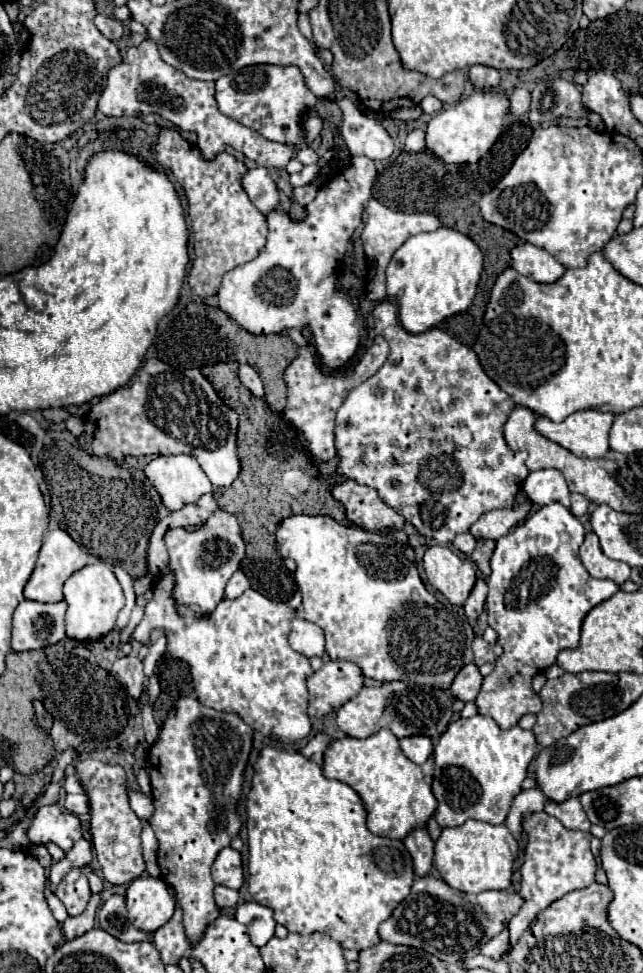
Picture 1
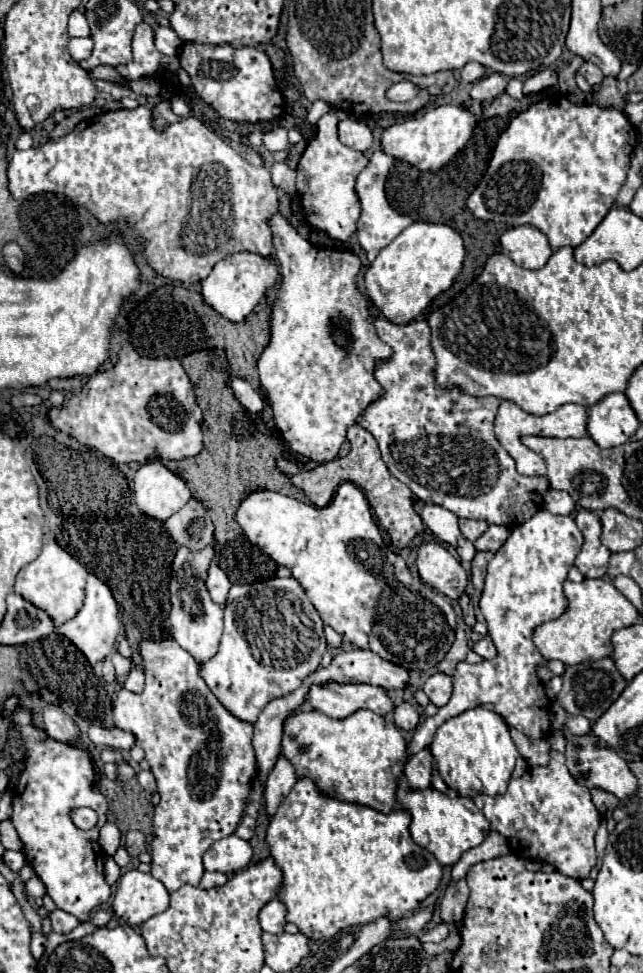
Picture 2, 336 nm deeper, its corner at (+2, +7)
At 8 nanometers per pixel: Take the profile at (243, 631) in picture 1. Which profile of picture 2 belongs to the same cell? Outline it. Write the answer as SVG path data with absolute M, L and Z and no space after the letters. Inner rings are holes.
M272 578L272 582L254 586L234 584L226 600L220 648L210 662L200 664L202 680L226 710L254 724L270 700L298 688L320 666L326 650L322 628L324 622L298 580ZM246 596L250 596L250 602Z

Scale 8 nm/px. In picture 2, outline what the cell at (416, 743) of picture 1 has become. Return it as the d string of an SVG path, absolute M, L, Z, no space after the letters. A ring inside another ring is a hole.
M404 702L404 704L396 706L394 720L396 720L396 726L402 728L402 730L416 730L416 726L420 722L420 714L412 704Z

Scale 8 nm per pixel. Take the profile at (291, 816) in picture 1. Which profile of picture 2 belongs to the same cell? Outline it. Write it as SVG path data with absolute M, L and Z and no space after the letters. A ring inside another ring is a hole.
M302 778L290 794L280 802L278 812L270 818L266 828L268 852L282 870L282 886L278 900L286 906L286 920L294 922L310 940L324 942L338 930L354 924L366 924L380 916L400 920L426 900L442 880L442 866L428 852L410 838L410 814L396 808L390 814L376 812L370 806L344 802L326 796L318 790L314 778Z

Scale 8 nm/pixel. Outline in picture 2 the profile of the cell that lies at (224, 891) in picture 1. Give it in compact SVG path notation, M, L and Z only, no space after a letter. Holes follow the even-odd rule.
M204 872L202 880L200 880L200 888L208 890L208 888L216 888L216 886L224 886L228 882L226 874L220 872Z

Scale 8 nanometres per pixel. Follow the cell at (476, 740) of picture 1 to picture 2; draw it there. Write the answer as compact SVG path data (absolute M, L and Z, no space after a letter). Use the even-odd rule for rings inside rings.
M484 706L466 710L446 720L436 730L430 752L448 788L466 798L476 798L478 794L488 794L492 798L502 796L508 788L514 762L518 758L518 750L510 738L510 728L506 720L498 712L492 712Z

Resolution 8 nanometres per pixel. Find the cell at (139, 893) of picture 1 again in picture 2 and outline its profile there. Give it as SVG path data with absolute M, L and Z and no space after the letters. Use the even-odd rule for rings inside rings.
M128 870L120 876L114 894L114 916L130 926L140 926L170 906L166 886L152 874Z

